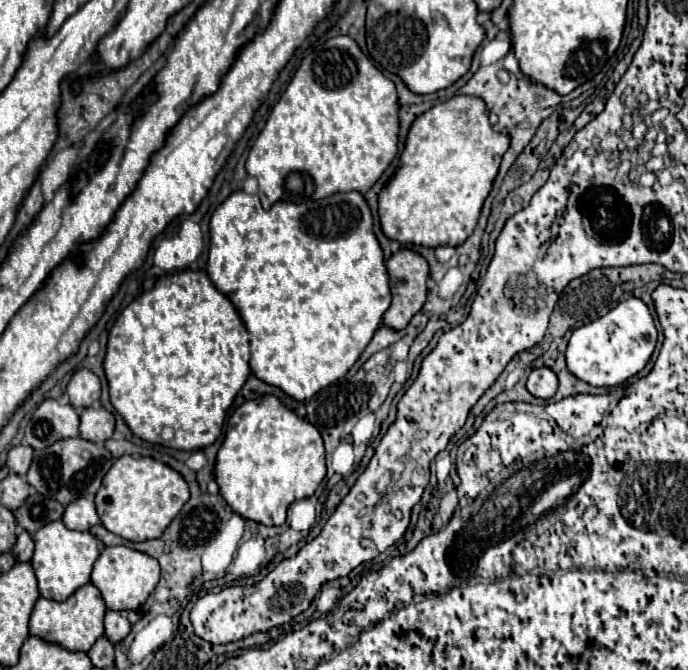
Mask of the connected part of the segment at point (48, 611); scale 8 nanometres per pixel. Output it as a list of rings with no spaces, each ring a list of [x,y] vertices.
[[[86,584],[86,586],[78,588],[64,602],[38,598],[38,602],[32,610],[32,616],[30,616],[28,630],[32,636],[38,636],[50,644],[58,644],[66,650],[88,652],[92,648],[92,644],[104,634],[104,614],[106,614],[106,606],[104,606],[100,592],[92,584]]]

